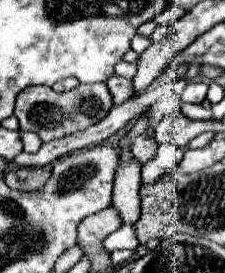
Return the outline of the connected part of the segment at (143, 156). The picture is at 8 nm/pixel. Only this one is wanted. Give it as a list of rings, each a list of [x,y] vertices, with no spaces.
[[[143,133],[131,141],[131,153],[139,165],[145,165],[155,157],[155,141]]]

